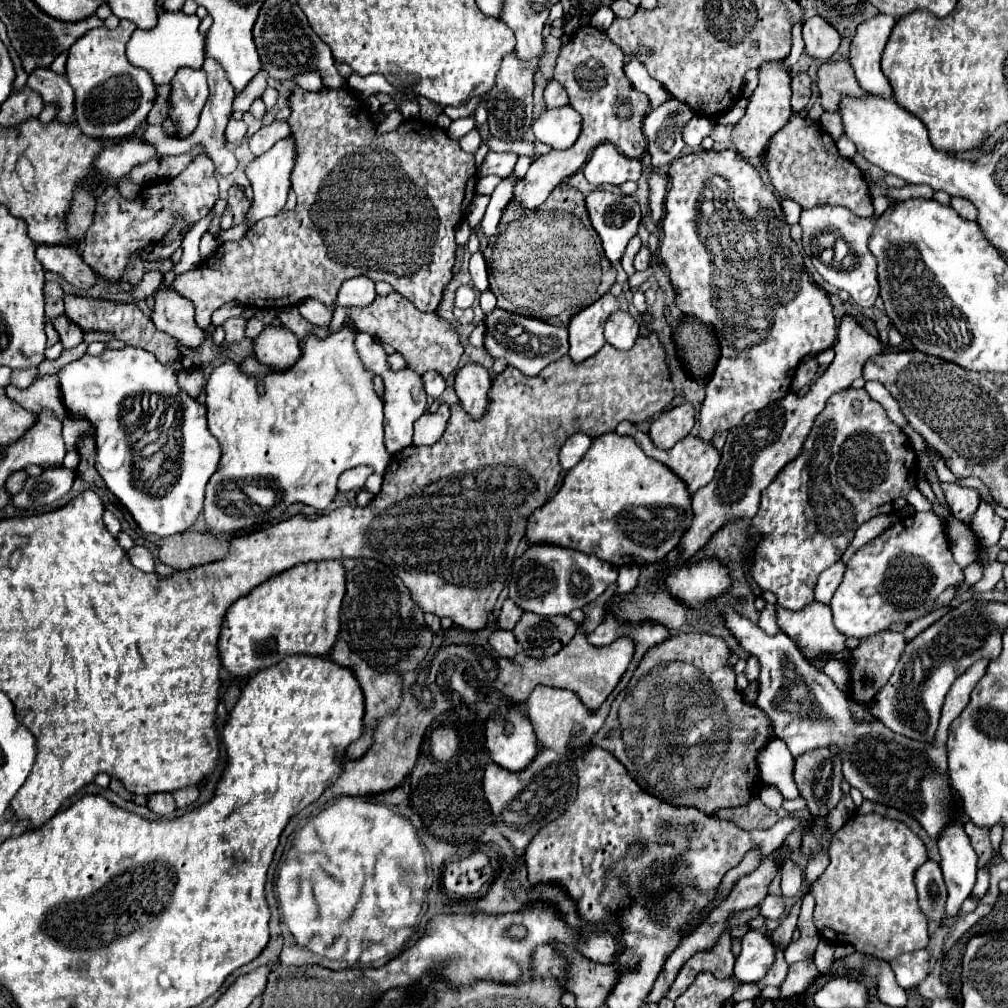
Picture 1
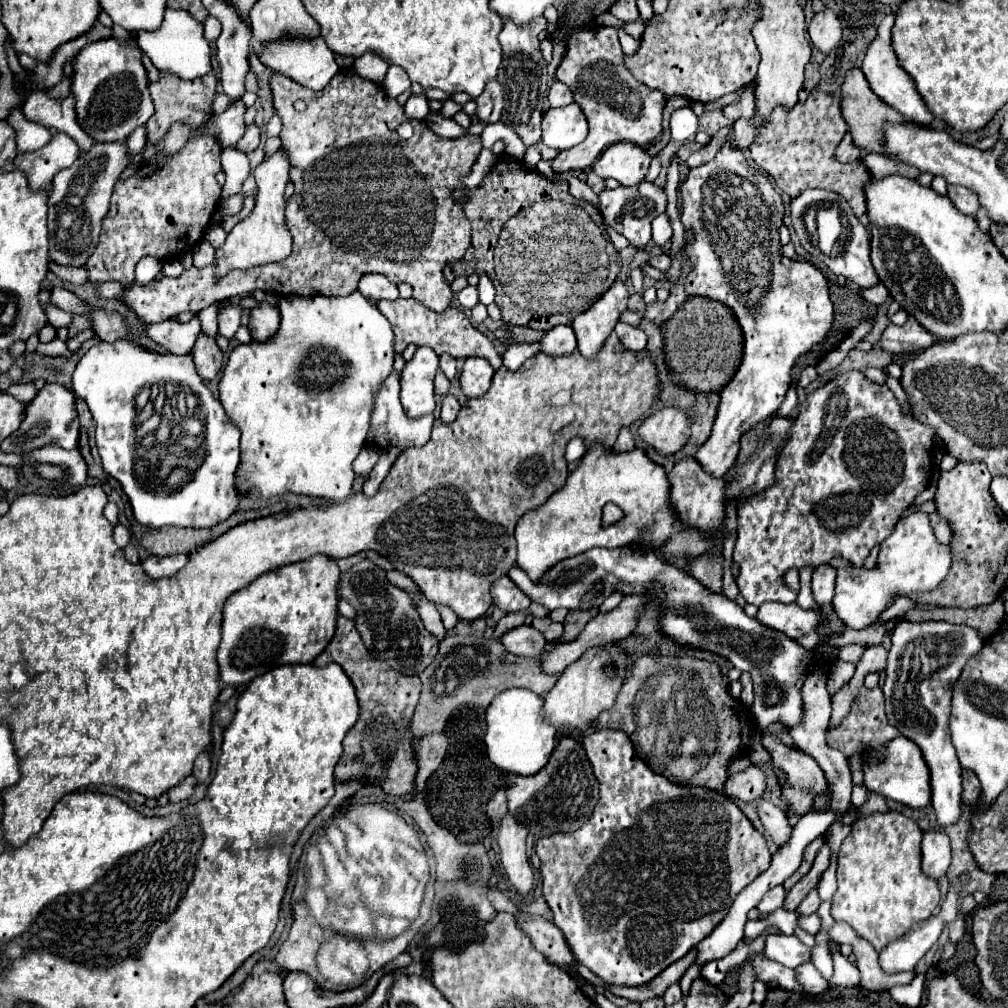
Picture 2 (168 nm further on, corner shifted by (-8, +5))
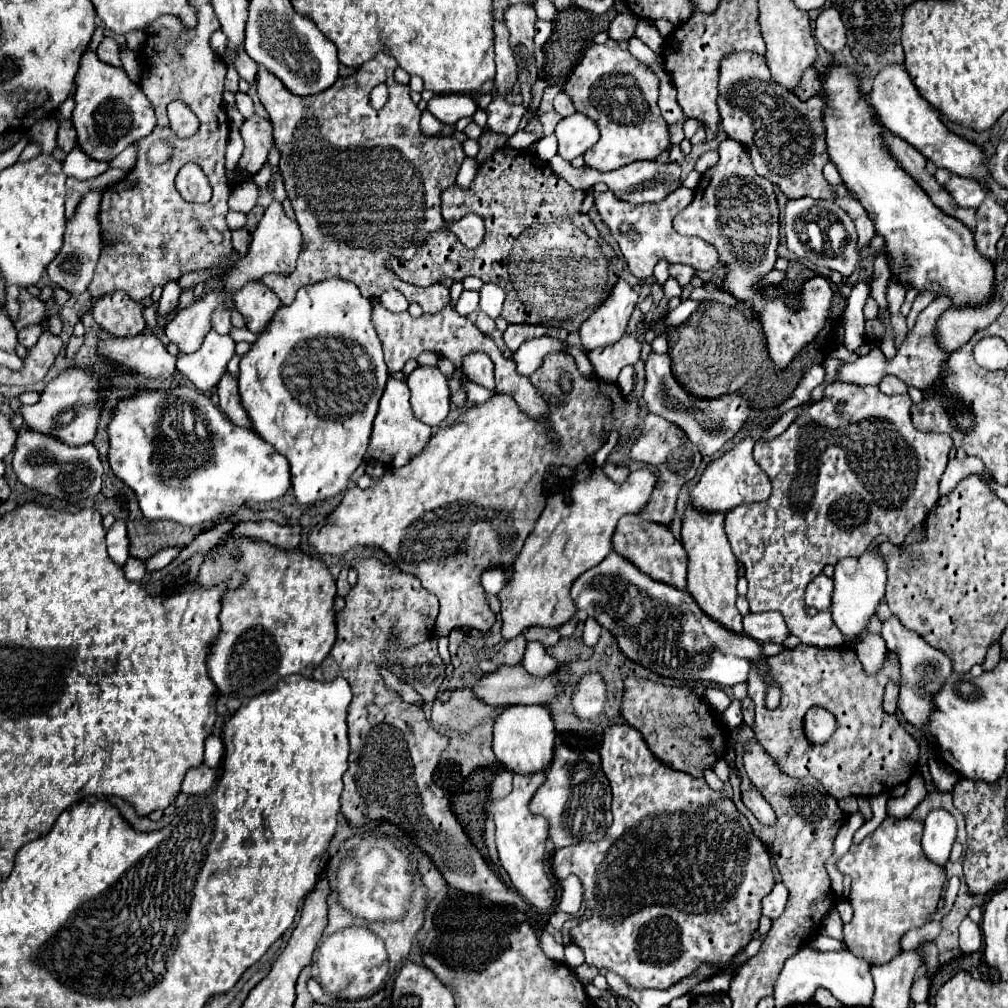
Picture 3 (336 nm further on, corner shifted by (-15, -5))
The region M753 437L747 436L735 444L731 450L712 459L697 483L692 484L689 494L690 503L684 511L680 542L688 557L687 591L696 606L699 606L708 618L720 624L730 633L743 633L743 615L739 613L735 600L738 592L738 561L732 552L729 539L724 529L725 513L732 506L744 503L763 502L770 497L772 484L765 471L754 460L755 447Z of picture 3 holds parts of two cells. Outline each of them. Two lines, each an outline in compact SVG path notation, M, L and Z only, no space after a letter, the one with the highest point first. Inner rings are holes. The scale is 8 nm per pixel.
M747 436L735 444L731 450L712 459L697 483L692 484L689 505L705 514L727 513L732 506L744 503L763 502L770 497L772 484L765 471L754 460L753 437Z
M688 504L684 516L679 539L688 557L687 591L695 600L696 606L699 606L708 618L730 633L742 635L743 615L735 606L738 597L736 589L738 561L725 533L725 513L705 514Z

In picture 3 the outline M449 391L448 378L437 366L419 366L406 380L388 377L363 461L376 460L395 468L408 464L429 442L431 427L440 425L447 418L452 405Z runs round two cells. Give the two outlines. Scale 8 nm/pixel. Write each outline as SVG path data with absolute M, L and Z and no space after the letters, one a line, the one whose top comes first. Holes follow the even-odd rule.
M419 366L406 379L414 416L427 426L440 425L452 405L448 378L437 366Z
M388 377L385 391L381 396L378 412L373 422L369 447L363 455L363 461L376 460L377 462L383 462L388 467L395 468L405 466L415 455L423 451L424 446L432 436L431 430L430 426L420 422L414 416L407 381Z

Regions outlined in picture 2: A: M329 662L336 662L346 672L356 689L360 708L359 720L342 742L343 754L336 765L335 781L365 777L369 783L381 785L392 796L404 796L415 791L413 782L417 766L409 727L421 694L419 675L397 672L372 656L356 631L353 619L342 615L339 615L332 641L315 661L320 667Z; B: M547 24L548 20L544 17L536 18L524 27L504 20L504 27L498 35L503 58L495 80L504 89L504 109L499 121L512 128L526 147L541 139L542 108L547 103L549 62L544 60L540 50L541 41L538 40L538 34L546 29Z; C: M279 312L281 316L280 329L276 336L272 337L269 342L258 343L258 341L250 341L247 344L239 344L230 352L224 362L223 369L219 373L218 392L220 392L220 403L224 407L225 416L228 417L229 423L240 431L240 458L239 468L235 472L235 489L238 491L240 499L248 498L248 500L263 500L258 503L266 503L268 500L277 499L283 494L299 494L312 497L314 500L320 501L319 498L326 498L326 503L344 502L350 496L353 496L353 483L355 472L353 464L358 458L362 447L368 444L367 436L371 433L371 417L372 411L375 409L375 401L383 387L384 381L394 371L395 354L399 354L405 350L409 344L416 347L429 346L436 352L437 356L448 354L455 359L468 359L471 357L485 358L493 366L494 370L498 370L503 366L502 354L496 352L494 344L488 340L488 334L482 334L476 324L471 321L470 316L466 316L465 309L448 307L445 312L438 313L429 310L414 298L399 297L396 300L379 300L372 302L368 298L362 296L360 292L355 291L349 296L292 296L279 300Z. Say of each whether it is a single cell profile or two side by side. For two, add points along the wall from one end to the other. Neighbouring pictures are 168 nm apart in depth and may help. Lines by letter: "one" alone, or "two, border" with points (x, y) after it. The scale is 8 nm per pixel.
A: one
B: one
C: two, border (375, 303), (377, 309), (392, 328), (395, 353)

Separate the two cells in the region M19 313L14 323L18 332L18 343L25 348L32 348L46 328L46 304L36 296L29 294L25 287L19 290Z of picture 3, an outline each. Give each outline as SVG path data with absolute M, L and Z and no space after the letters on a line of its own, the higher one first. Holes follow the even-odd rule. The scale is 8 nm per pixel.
M20 287L19 290L19 313L14 323L16 332L23 330L31 324L41 324L46 326L48 317L46 316L46 304L36 296L29 294L25 287Z
M31 324L26 326L18 333L18 343L25 346L27 349L32 348L45 328L46 326L41 326L41 324Z

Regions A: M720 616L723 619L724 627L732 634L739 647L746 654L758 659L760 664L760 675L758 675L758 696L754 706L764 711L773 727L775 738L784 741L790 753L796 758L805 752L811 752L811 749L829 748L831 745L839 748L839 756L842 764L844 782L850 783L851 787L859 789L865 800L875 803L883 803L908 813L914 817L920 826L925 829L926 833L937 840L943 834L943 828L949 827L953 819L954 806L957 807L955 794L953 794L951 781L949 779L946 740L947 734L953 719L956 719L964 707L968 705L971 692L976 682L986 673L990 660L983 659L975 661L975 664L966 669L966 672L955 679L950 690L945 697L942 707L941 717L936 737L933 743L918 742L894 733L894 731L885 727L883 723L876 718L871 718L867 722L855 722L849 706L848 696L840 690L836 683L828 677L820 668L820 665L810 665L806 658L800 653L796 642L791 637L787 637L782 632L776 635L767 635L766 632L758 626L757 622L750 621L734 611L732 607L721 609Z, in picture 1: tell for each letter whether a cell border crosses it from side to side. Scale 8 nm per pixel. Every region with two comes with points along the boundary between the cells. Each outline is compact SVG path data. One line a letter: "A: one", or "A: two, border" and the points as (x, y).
A: one

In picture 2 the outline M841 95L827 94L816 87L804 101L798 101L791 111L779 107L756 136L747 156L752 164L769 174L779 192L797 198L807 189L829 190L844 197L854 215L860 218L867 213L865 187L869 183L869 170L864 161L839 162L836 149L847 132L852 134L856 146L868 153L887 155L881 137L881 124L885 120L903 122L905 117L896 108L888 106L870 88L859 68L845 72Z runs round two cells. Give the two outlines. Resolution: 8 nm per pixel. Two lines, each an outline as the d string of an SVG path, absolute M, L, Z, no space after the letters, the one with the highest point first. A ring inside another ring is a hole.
M859 68L848 69L841 84L841 113L849 128L856 146L865 149L868 153L887 155L881 137L881 124L885 120L903 122L905 117L896 108L888 106L870 88L864 73Z
M816 87L804 101L798 101L791 111L779 107L756 136L747 156L752 164L769 174L779 192L797 198L807 189L829 190L844 197L854 215L867 213L865 187L869 183L869 170L864 161L839 162L836 149L849 128L841 113L841 97L827 94Z

